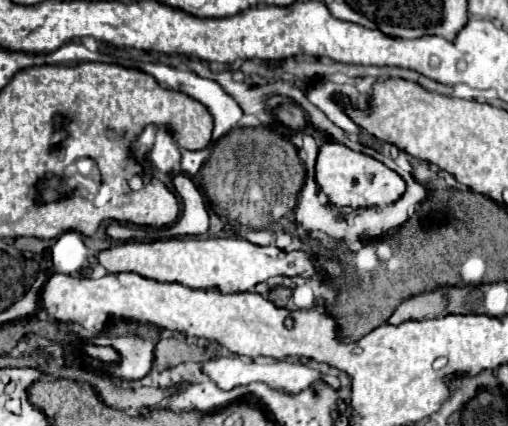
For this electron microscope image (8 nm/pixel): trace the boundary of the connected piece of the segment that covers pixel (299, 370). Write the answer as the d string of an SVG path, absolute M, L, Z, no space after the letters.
M220 357L220 359L214 359L210 363L204 365L202 373L206 373L220 389L224 391L230 391L238 385L248 385L248 383L254 383L254 381L262 381L266 383L270 389L276 389L276 391L284 391L288 395L296 395L304 389L308 389L314 381L320 379L320 373L314 369L314 367L306 367L298 361L248 361L244 357Z

